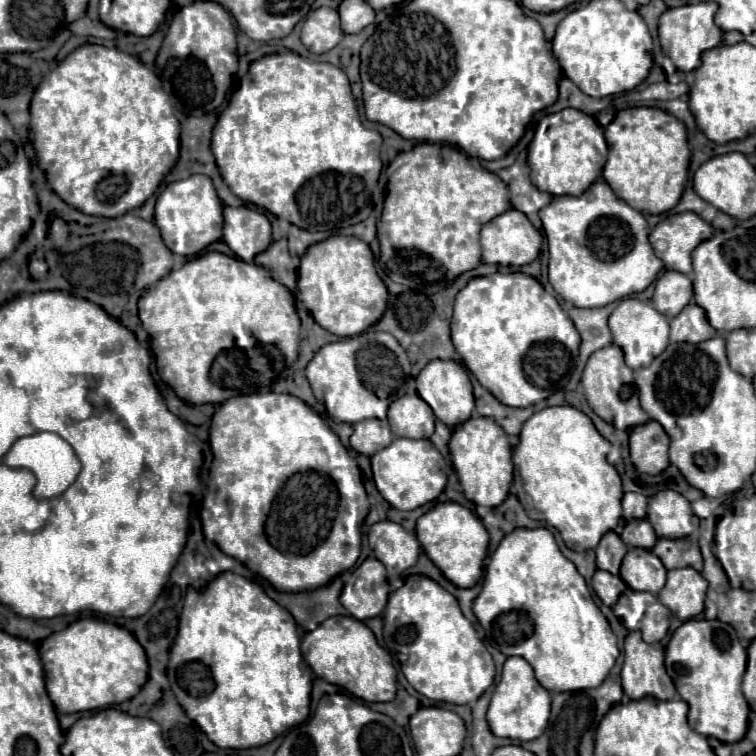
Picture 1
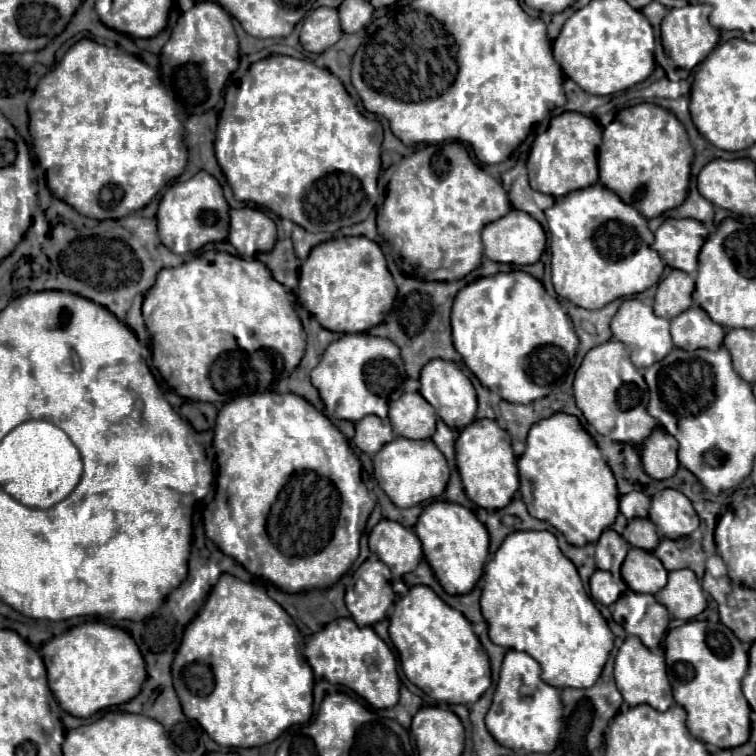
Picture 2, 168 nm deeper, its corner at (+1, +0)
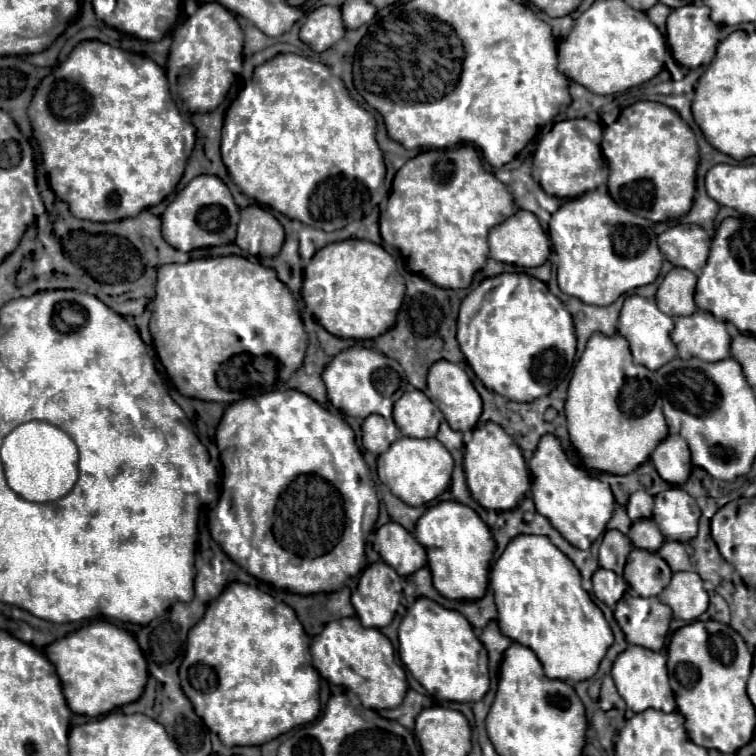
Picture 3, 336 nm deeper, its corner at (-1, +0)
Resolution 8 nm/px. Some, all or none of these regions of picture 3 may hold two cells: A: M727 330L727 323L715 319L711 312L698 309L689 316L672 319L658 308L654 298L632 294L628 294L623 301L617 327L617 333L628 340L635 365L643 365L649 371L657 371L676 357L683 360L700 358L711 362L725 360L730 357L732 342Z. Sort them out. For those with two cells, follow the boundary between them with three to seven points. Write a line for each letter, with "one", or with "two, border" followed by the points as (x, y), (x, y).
A: two, border (674, 319), (670, 331), (670, 339), (676, 348), (678, 356)

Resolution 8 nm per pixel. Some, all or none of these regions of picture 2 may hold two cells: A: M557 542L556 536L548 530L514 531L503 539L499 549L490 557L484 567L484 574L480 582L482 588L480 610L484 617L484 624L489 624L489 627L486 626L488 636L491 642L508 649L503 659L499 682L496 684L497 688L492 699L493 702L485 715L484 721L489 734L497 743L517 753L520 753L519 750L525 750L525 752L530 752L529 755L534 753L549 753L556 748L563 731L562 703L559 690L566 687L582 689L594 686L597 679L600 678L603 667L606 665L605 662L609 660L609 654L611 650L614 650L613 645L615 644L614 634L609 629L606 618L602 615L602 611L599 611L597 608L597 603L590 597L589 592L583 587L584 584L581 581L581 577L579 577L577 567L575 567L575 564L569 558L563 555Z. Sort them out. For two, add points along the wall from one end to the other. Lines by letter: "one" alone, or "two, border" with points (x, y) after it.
A: two, border (508, 650), (516, 649), (528, 653), (540, 666), (540, 677), (559, 689)

